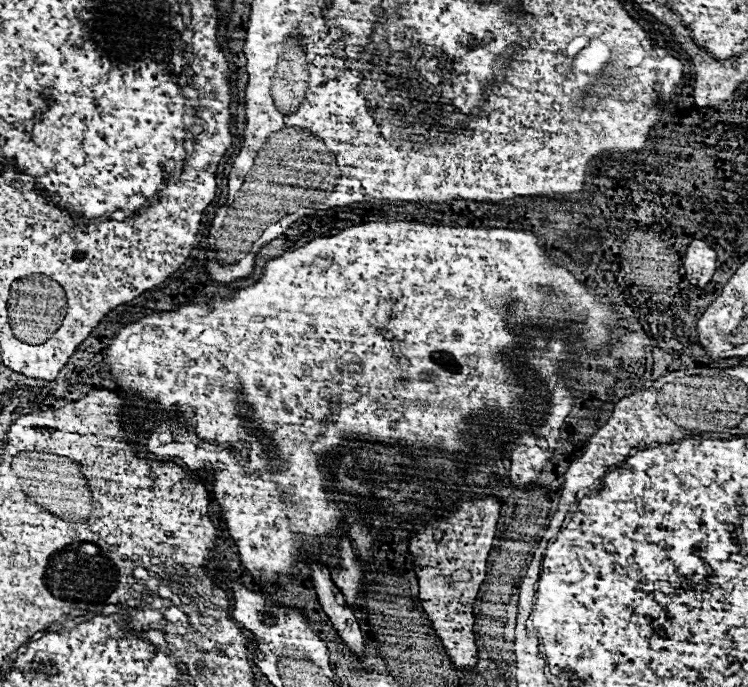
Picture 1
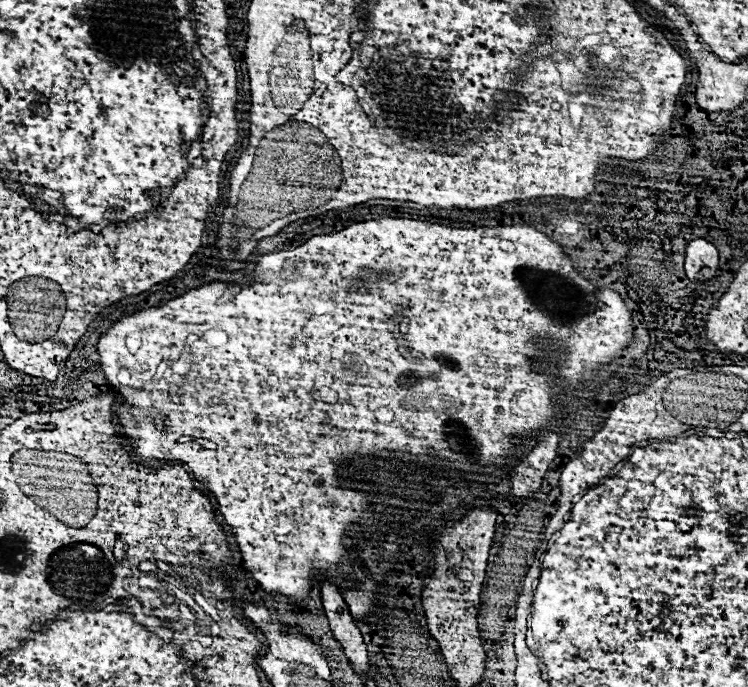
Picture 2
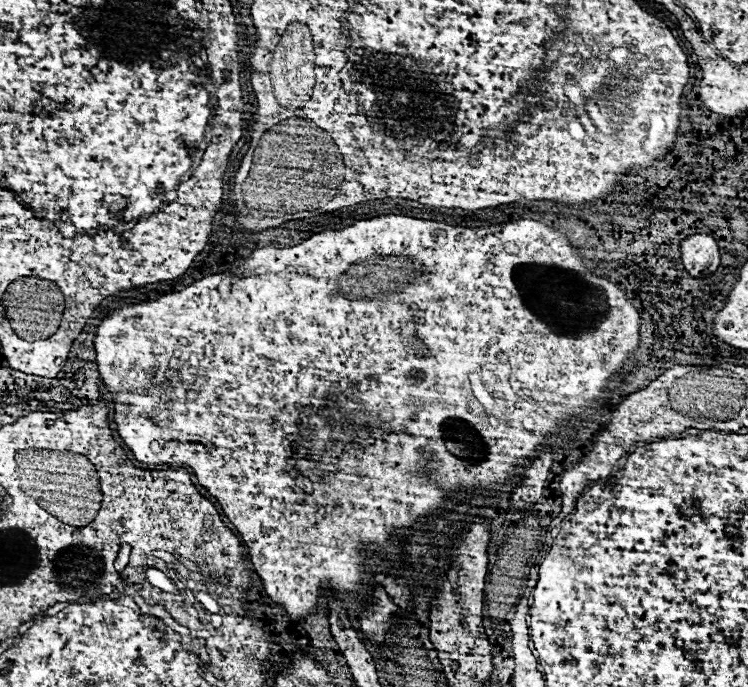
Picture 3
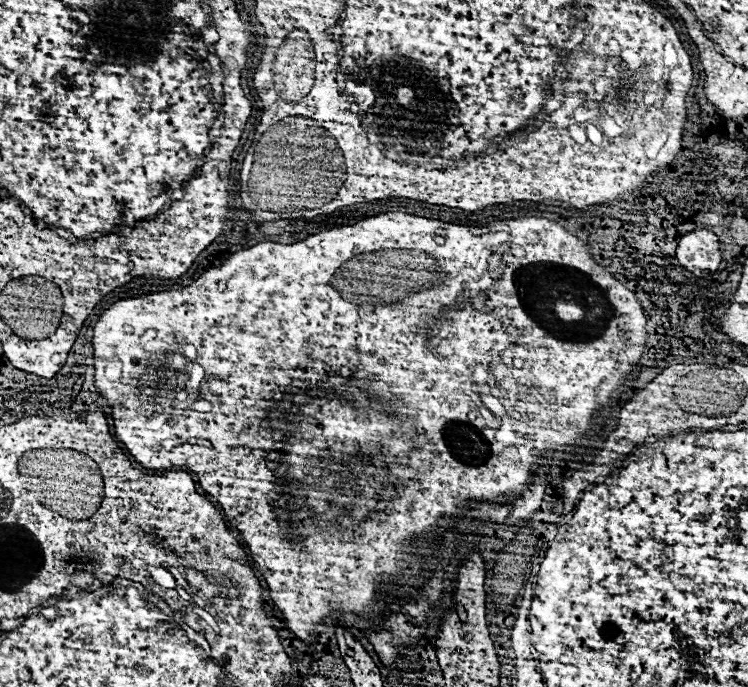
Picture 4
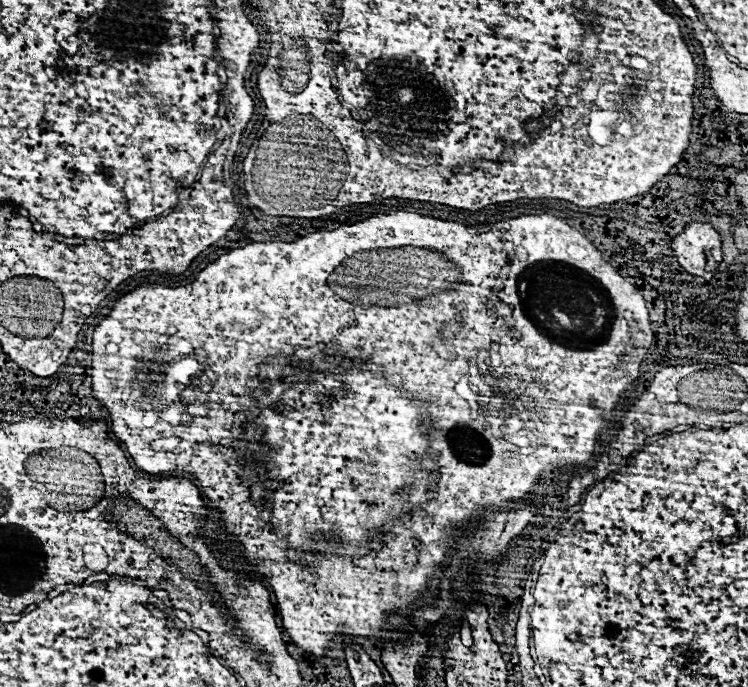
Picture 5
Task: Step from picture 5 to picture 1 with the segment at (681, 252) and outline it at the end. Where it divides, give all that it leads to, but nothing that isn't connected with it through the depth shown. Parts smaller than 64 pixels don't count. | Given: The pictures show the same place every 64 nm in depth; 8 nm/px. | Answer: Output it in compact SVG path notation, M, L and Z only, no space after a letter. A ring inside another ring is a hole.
M702 240L690 242L684 258L684 268L690 284L704 288L712 280L712 274L716 270L716 252Z

